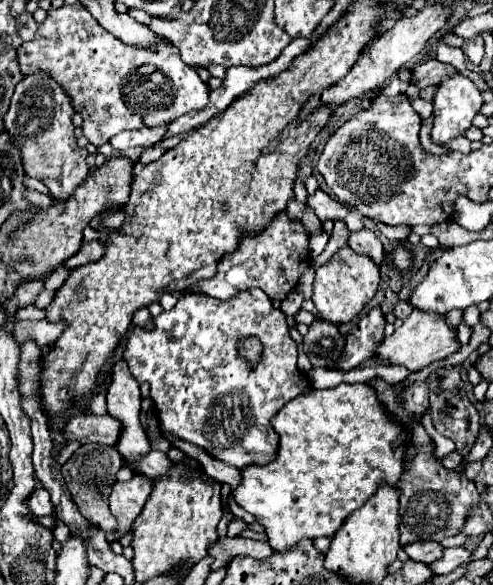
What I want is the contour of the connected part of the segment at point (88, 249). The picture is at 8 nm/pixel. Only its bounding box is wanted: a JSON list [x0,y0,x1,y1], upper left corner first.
[64,228,106,268]

